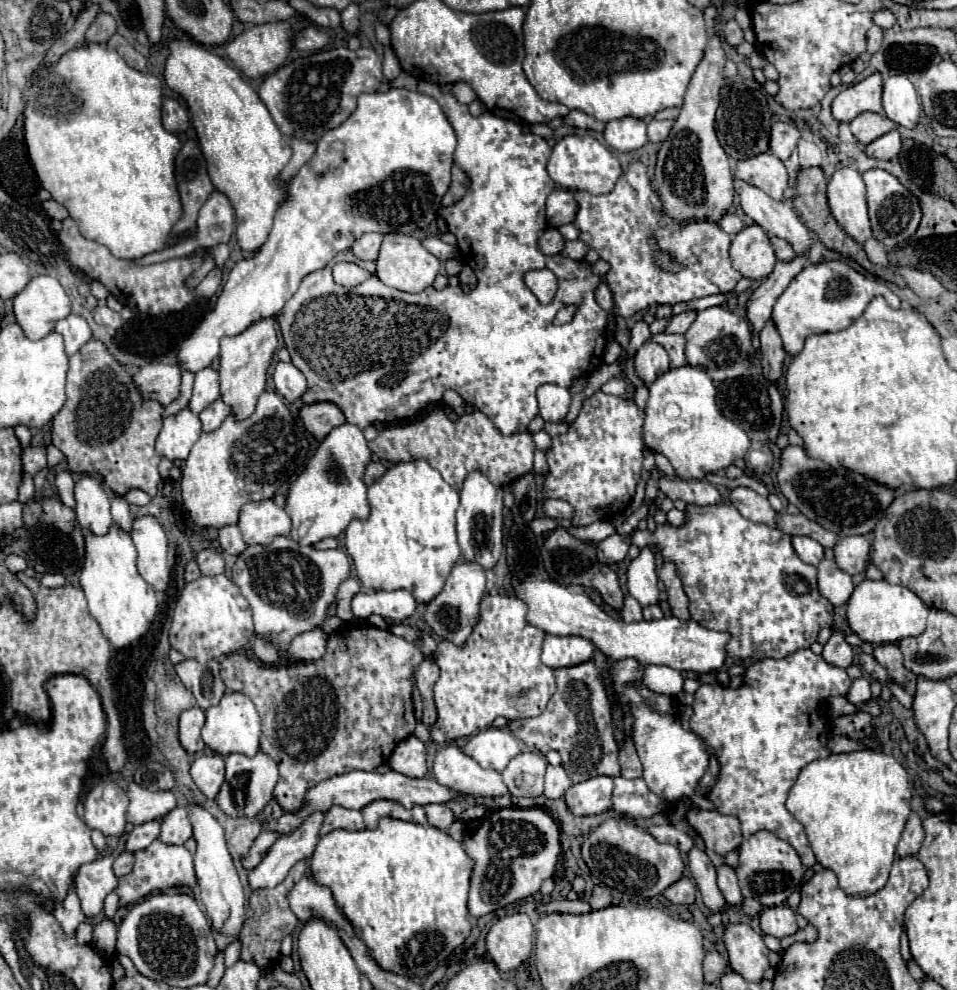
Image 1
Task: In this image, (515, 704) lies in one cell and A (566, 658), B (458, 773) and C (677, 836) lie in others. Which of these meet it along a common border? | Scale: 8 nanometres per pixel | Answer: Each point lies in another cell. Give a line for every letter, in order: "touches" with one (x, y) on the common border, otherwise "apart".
A: touches (541, 652)
B: touches (446, 743)
C: apart

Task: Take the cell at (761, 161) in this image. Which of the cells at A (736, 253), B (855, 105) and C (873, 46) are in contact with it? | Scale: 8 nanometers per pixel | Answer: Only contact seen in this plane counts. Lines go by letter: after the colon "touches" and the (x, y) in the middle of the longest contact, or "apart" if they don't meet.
A: apart
B: apart
C: apart

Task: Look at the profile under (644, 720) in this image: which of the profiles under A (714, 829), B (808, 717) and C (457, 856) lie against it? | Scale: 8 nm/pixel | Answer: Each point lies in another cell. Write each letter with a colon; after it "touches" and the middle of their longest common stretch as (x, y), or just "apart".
A: touches (704, 809)
B: touches (696, 734)
C: apart

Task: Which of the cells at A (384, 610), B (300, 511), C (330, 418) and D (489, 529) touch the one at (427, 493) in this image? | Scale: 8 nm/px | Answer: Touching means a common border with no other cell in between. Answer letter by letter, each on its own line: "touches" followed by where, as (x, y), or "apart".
A: touches (395, 590)
B: touches (361, 519)
C: apart
D: touches (455, 527)

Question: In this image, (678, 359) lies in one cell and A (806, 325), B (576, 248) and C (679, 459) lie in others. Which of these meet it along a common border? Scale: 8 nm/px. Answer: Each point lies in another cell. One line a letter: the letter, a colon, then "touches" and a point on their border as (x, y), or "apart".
A: apart
B: apart
C: touches (678, 366)

